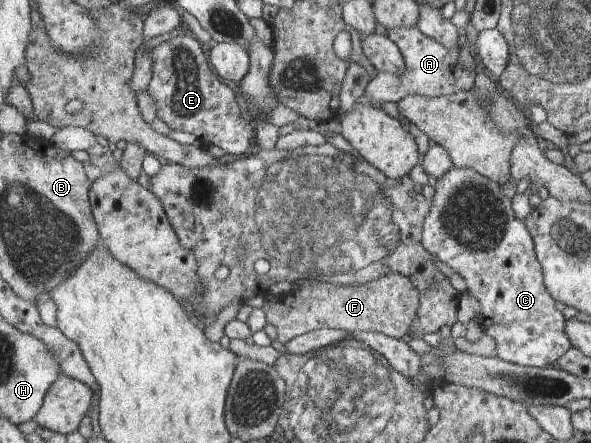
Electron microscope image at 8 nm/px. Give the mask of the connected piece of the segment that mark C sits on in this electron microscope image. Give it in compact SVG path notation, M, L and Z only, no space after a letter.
M452 167L443 177L440 177L436 183L435 194L431 201L431 212L425 221L424 225L424 246L427 247L428 252L438 256L438 259L450 267L454 272L458 273L467 284L467 291L480 302L480 316L475 320L480 322L484 332L492 335L497 342L497 354L504 360L522 365L525 367L542 368L554 366L555 362L563 356L564 353L570 349L570 339L565 332L562 332L562 314L554 308L554 300L550 298L550 293L543 283L543 272L540 272L541 263L535 255L534 239L529 234L524 222L516 218L515 210L513 209L513 201L506 197L502 192L502 187L496 181L484 177L475 168L458 168Z

